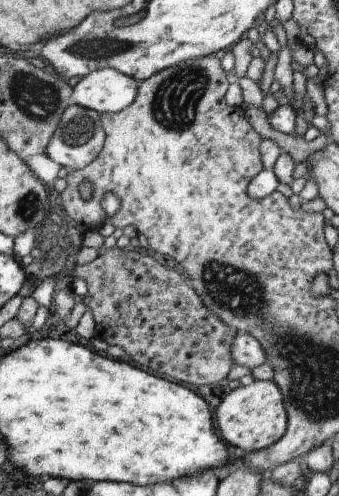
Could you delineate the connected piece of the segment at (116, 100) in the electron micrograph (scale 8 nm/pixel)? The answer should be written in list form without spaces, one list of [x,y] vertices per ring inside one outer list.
[[[98,69],[81,77],[72,87],[70,99],[73,105],[83,107],[84,109],[91,109],[99,114],[116,113],[134,101],[138,82],[117,72],[115,69]]]

